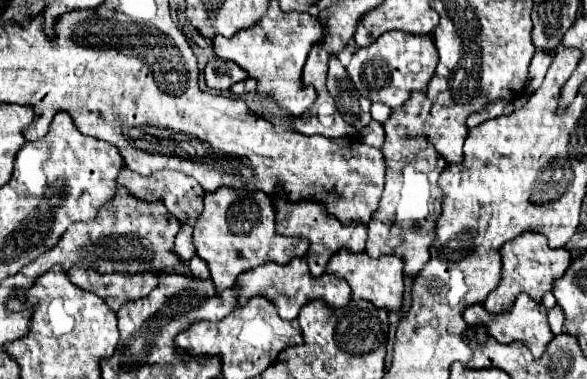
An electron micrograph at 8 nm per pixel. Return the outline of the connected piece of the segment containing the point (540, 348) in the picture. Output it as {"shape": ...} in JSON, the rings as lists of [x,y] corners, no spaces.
{"shape":[[[518,295],[514,307],[506,313],[498,313],[498,315],[490,315],[482,305],[474,305],[474,307],[468,307],[464,311],[464,319],[470,323],[470,327],[474,325],[484,325],[488,329],[488,333],[498,341],[498,343],[514,343],[514,341],[520,341],[524,343],[534,359],[540,359],[548,347],[548,343],[554,339],[554,333],[548,325],[548,317],[546,317],[546,307],[534,299],[530,299],[528,295]]]}

